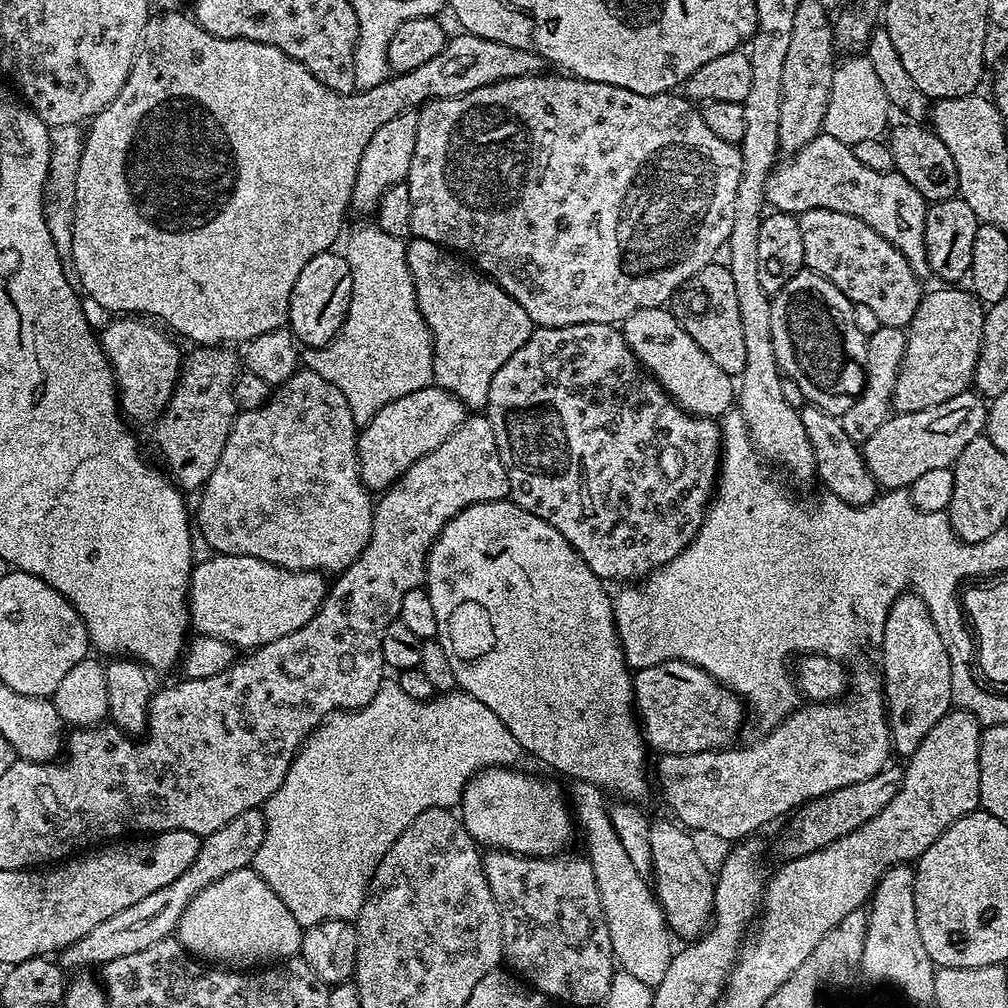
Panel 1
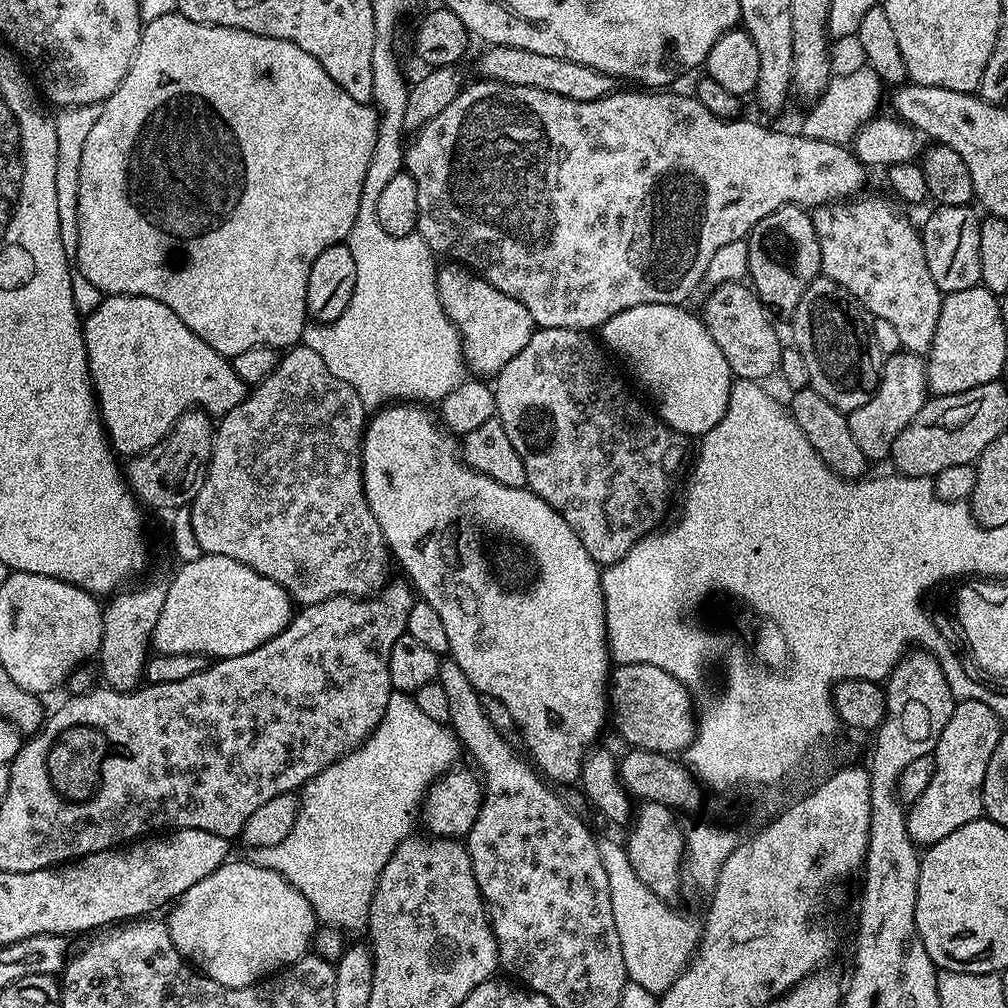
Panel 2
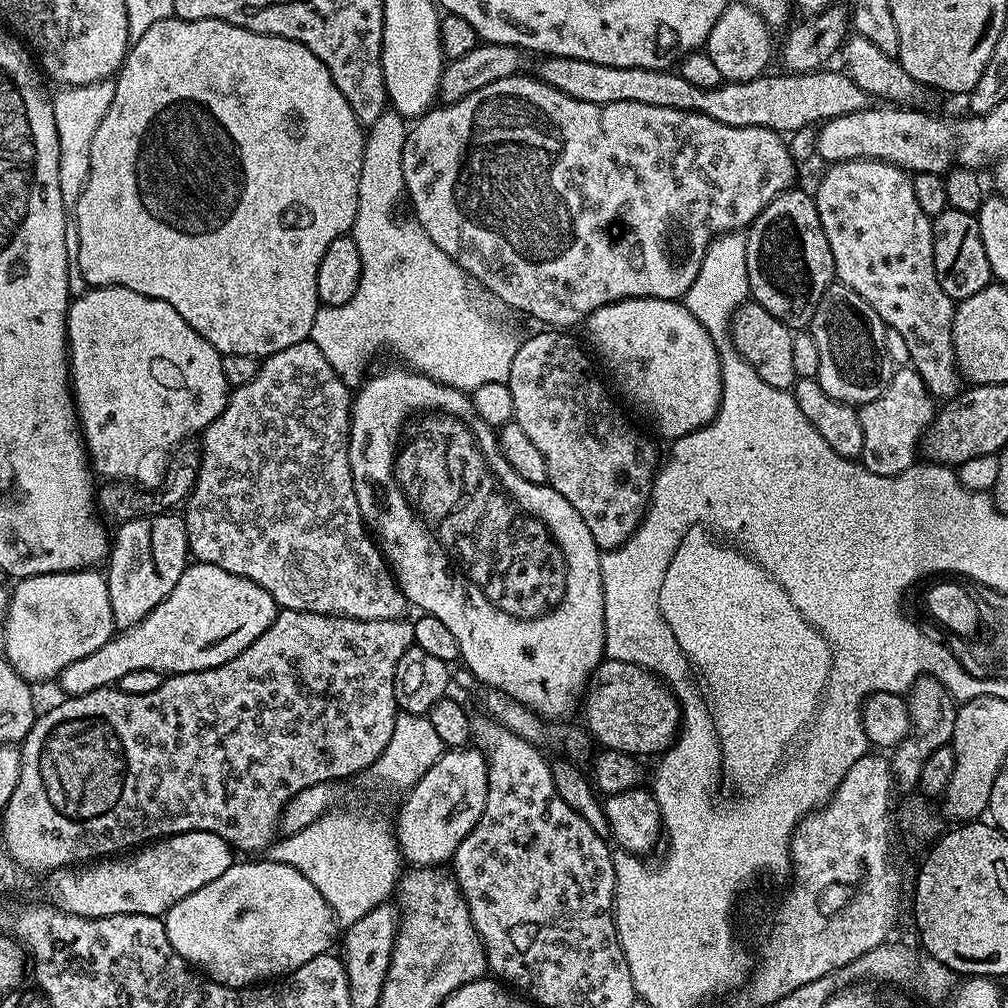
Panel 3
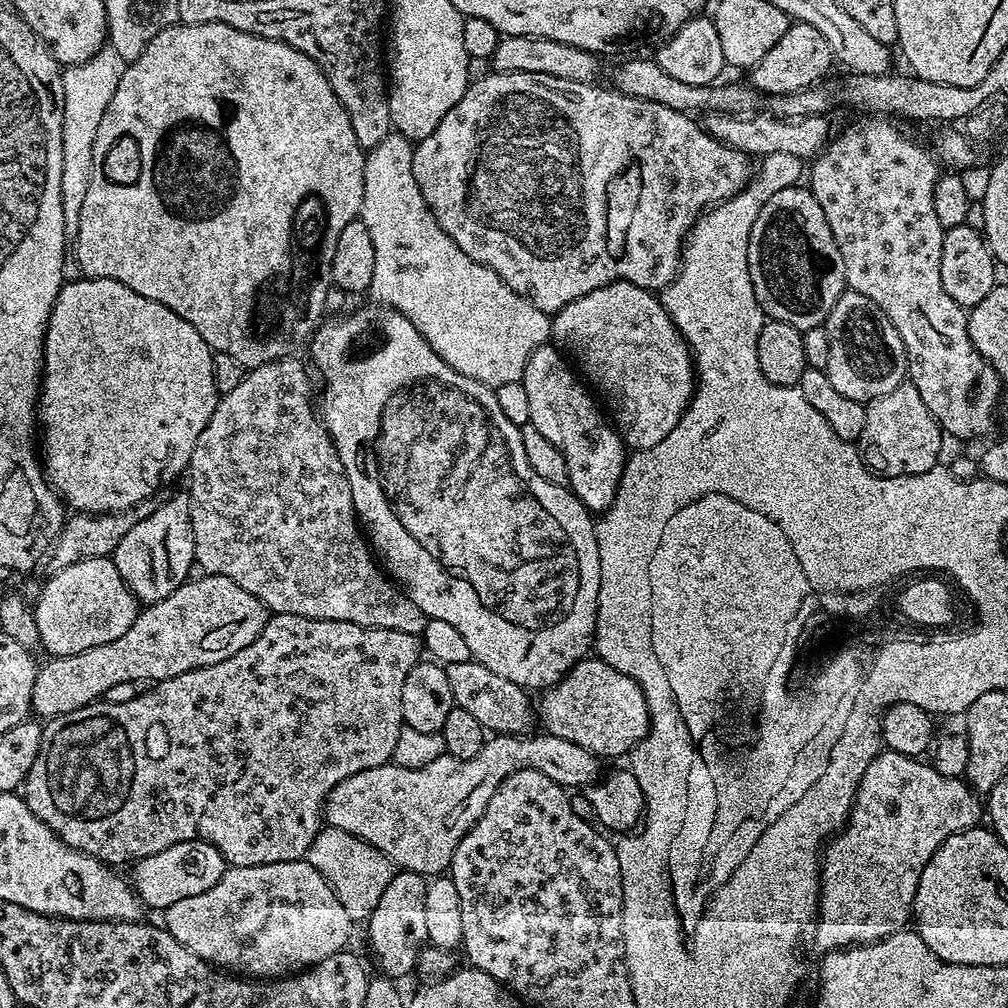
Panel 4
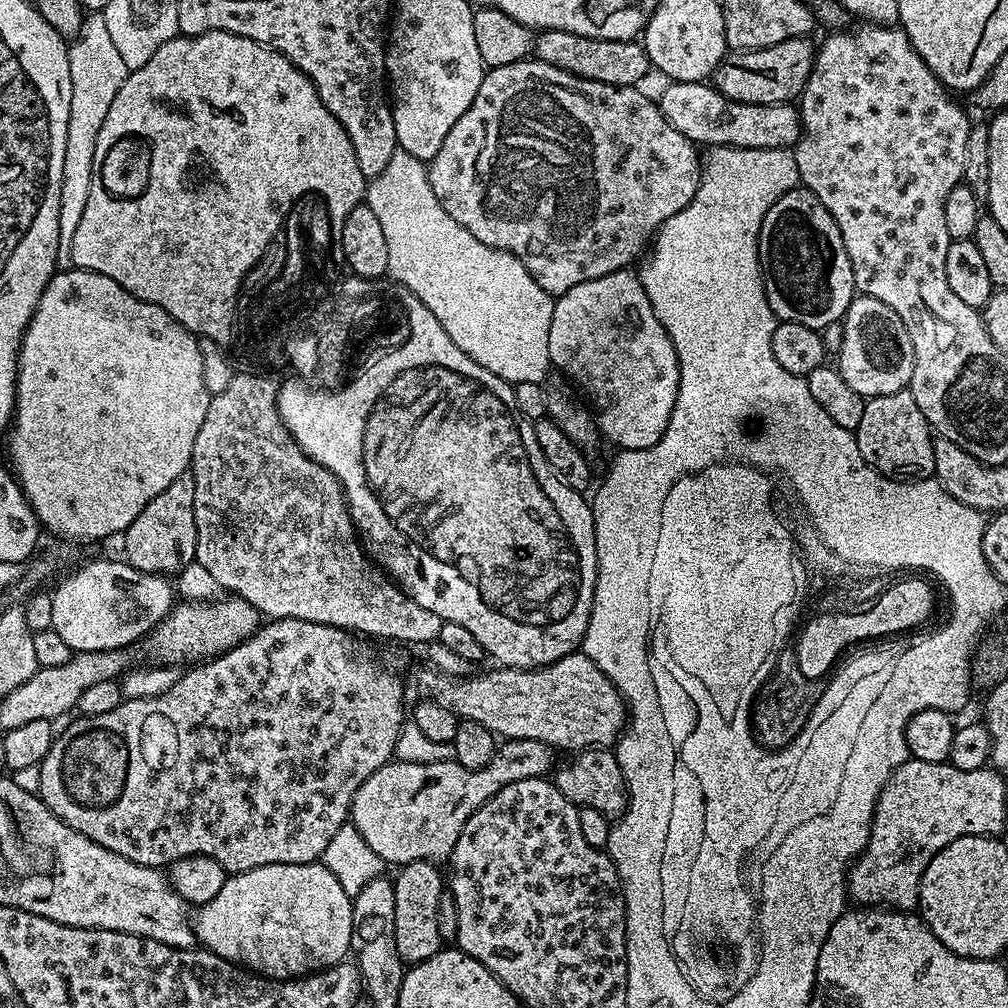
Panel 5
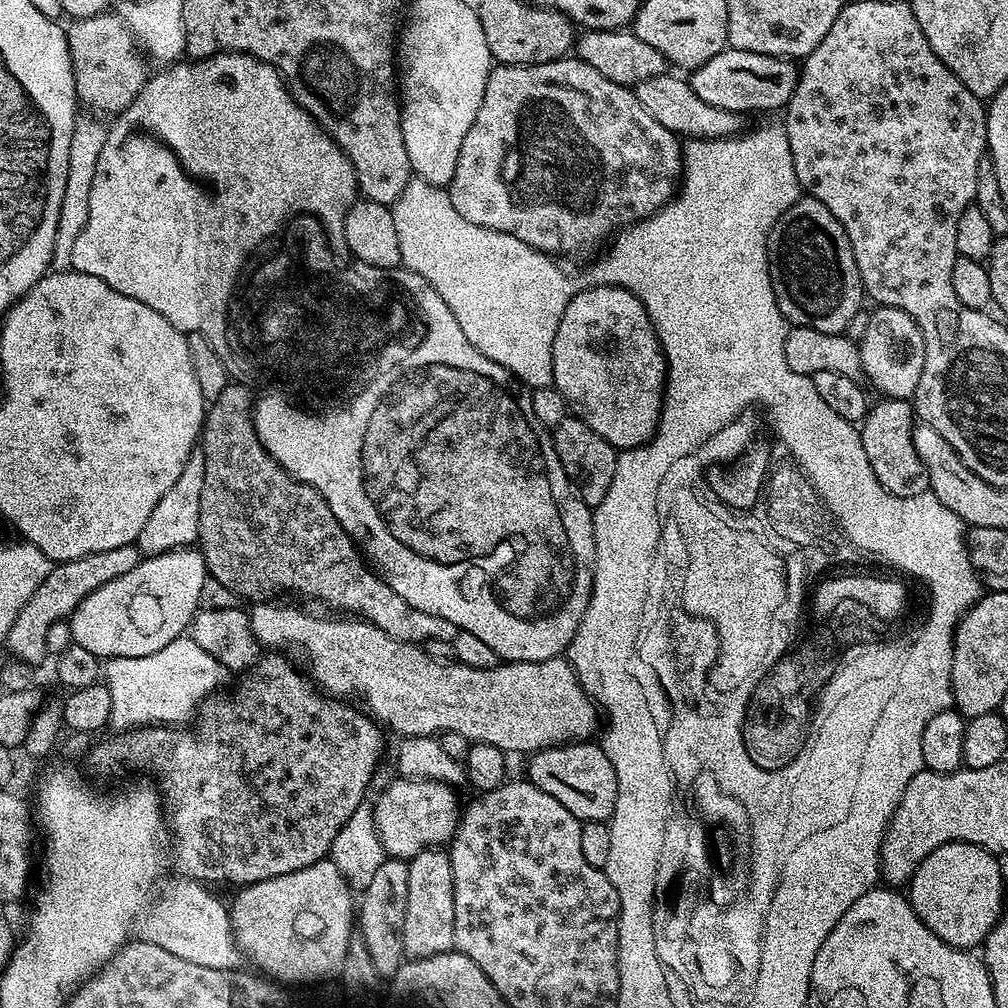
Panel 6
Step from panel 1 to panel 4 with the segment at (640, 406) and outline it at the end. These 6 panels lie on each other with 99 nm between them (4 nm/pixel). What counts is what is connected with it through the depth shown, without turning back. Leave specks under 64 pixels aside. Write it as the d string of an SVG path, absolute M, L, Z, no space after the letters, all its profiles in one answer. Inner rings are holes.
M547 343L535 348L524 367L522 383L526 398L530 400L528 423L538 430L538 434L542 434L542 438L554 442L566 458L567 487L589 512L603 513L614 502L624 473L626 445L620 439L619 432L610 423L609 417L600 413L596 405L597 397L589 391L559 347Z

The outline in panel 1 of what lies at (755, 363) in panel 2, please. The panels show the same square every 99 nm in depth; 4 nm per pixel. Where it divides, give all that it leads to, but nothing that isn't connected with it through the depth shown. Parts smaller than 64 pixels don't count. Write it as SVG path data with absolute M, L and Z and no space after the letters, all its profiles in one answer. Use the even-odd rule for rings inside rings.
M720 262L706 265L694 278L684 281L670 301L670 311L676 320L710 356L710 362L726 370L733 378L739 377L746 366L746 338L742 314L738 312L738 293L734 290L734 274Z

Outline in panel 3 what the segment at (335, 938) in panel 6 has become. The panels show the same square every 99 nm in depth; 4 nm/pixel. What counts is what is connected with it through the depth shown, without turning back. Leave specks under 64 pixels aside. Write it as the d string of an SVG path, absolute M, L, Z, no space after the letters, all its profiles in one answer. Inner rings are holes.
M267 858L249 860L252 860L249 864L234 862L222 878L214 878L214 882L206 882L202 890L186 894L182 902L162 917L166 938L170 938L170 946L174 946L176 953L209 980L217 980L231 988L246 988L283 978L298 970L298 966L306 966L310 958L329 951L333 947L332 939L338 936L336 915L306 874L294 866Z

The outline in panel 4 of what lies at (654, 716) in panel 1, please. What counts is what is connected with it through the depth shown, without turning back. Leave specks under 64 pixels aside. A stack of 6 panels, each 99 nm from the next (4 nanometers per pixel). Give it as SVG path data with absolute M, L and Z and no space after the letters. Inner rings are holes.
M585 658L578 661L557 684L543 689L541 696L544 697L540 702L538 700L538 720L542 728L544 726L543 731L550 736L566 738L582 746L582 750L590 750L595 756L624 756L648 737L648 707L640 684L634 682L634 678L614 670L614 666L610 666L605 660Z

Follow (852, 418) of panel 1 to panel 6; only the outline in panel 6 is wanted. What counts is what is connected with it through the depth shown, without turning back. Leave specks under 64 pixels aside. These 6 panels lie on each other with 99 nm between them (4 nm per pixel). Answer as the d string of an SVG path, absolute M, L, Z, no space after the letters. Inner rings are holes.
M880 398L873 403L859 425L862 438L862 450L866 450L866 459L870 467L882 482L887 492L895 496L913 496L929 491L928 477L924 474L924 463L918 458L918 452L912 445L914 427L914 408L907 400Z

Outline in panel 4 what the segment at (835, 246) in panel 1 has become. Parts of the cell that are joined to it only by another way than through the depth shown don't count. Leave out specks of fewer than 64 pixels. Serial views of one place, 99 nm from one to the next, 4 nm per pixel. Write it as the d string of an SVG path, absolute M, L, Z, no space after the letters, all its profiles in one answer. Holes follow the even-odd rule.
M856 119L860 120L854 121L841 136L833 135L825 144L823 152L811 161L813 164L810 187L814 198L818 198L818 206L822 206L822 214L826 214L826 222L830 222L830 234L834 234L834 242L838 242L838 250L842 254L845 285L851 291L870 298L870 302L874 302L874 306L878 306L878 310L882 310L882 314L886 314L886 318L890 318L890 322L894 322L894 330L898 330L904 352L908 356L907 379L918 390L918 394L922 394L922 402L926 402L926 410L930 410L930 414L940 423L941 429L947 435L949 432L950 435L957 436L960 440L972 440L975 436L988 436L992 432L992 416L994 420L1002 399L1002 393L1000 393L1002 381L994 370L994 366L990 366L990 362L986 362L986 358L982 358L982 354L978 354L978 350L974 350L974 342L970 342L968 312L961 308L958 302L954 302L954 298L950 298L950 294L946 294L946 290L942 286L942 270L940 269L942 266L942 238L946 230L938 222L938 214L934 214L934 182L942 174L941 165L929 149L927 152L922 145L916 144L914 137L907 136L896 125L899 123L895 119Z

